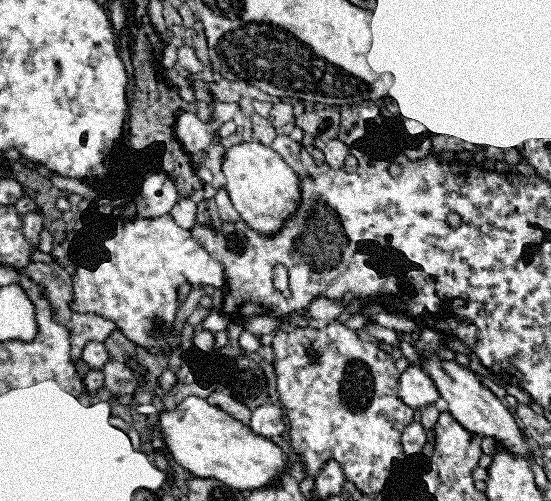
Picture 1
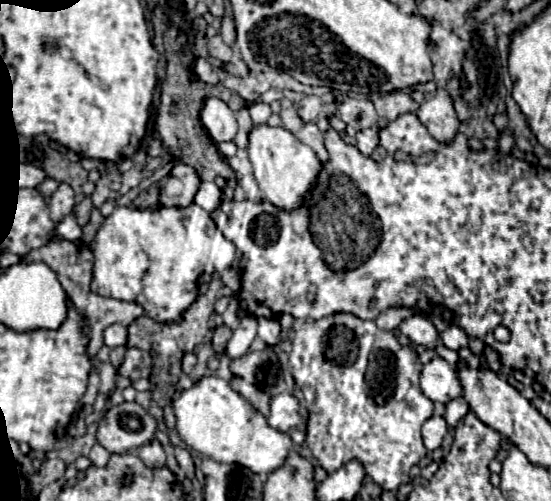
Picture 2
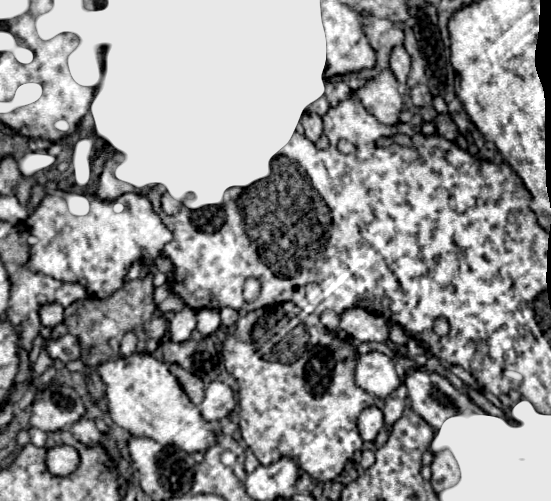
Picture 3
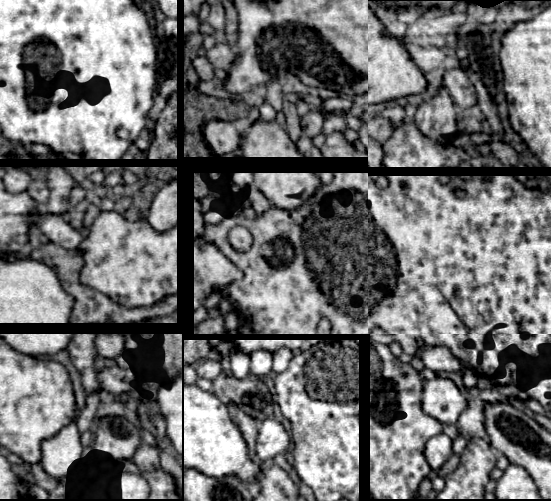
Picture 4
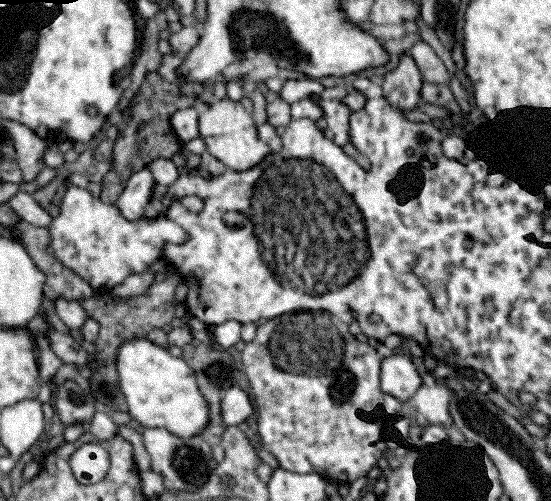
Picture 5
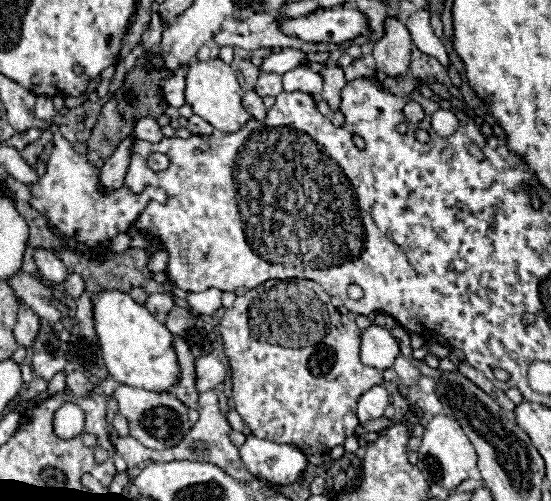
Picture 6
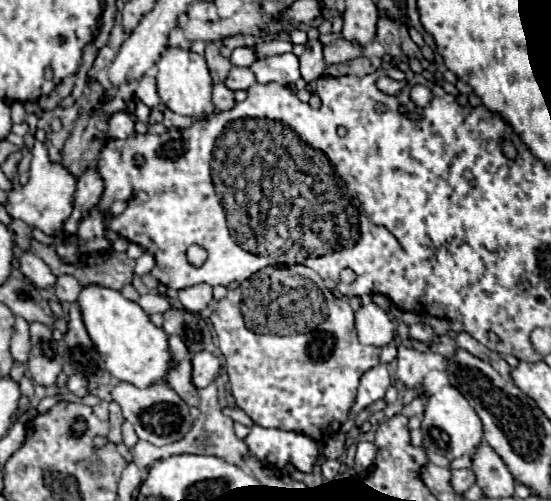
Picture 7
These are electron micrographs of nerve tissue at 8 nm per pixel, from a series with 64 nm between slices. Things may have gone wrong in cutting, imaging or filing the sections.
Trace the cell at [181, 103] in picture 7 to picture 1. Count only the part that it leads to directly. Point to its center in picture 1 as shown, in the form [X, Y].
[265, 191]

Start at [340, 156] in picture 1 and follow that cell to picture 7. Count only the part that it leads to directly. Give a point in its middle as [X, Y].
[312, 65]

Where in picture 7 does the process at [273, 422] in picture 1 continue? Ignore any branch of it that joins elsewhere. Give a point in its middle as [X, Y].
[206, 367]

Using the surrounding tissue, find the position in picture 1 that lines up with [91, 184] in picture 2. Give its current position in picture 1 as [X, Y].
[62, 200]

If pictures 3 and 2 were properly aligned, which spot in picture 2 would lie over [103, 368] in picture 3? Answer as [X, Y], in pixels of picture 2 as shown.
[164, 385]

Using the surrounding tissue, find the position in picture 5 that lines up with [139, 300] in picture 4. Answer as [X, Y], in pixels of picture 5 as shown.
[110, 282]

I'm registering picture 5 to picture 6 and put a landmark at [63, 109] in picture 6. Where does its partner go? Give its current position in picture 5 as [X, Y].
[72, 150]

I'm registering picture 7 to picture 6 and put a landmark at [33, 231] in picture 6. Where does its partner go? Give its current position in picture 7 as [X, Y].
[22, 242]

